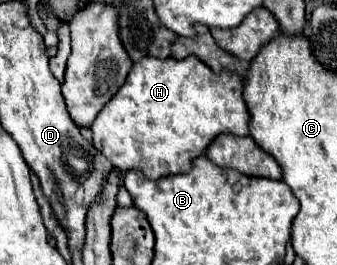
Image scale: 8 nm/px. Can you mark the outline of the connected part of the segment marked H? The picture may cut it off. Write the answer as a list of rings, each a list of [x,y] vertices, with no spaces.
[[[148,56],[132,66],[124,86],[96,116],[92,132],[94,148],[104,154],[114,168],[122,172],[130,168],[142,170],[152,180],[188,172],[194,158],[206,148],[206,156],[218,166],[234,168],[246,176],[278,180],[282,176],[280,164],[246,136],[250,132],[248,122],[250,116],[246,112],[242,78],[238,74],[230,74],[230,70],[214,74],[194,56],[182,60],[156,60]]]

